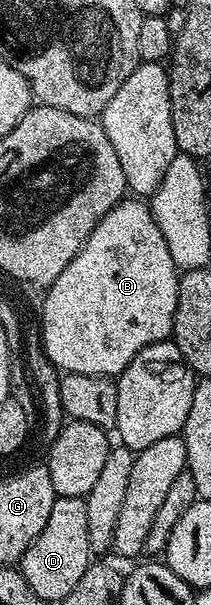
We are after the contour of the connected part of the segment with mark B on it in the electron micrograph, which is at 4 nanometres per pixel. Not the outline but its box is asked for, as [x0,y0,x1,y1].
[41,197,179,377]

